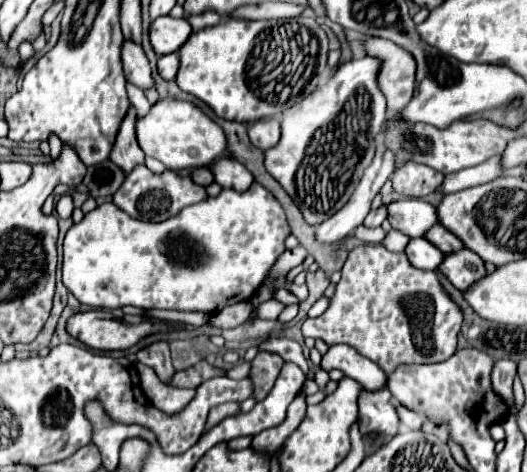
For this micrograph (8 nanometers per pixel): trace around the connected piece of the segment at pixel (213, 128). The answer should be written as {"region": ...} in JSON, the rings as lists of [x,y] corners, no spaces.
{"region":[[[177,98],[157,100],[143,118],[137,118],[135,134],[141,150],[147,156],[163,162],[173,172],[209,166],[217,156],[225,152],[225,134],[221,134],[221,128],[209,120],[209,116],[205,116],[195,104]]]}

